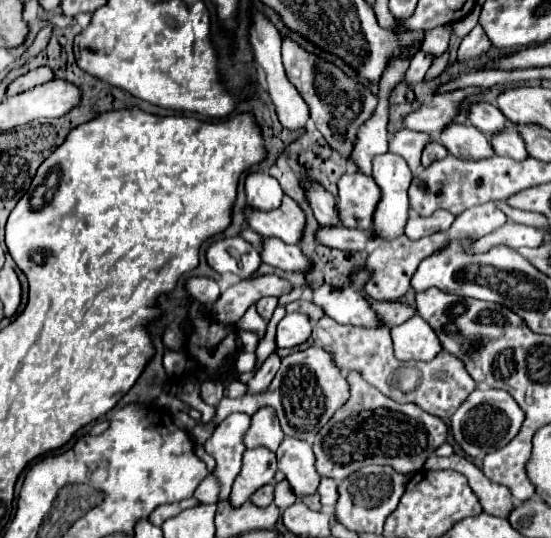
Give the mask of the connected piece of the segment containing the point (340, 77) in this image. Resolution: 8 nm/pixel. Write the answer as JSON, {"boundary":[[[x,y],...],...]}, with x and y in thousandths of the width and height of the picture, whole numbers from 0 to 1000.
{"boundary":[[[526,69],[512,72],[512,113],[526,154],[541,165],[541,173],[563,199],[563,221],[570,225],[574,240],[592,255],[599,273],[606,273],[632,296],[646,258],[646,243],[657,232],[653,225],[664,225],[672,217],[672,206],[679,206],[682,199],[682,177],[668,158],[653,154],[653,147],[621,136],[606,117],[581,110],[574,99],[552,91]]]}

